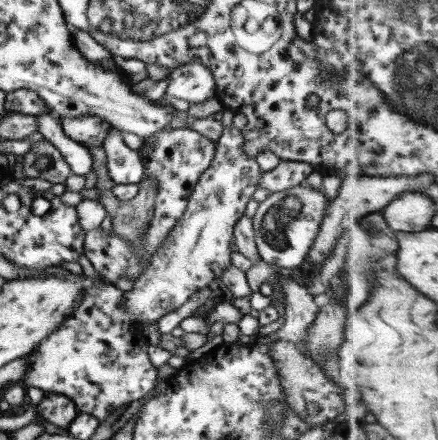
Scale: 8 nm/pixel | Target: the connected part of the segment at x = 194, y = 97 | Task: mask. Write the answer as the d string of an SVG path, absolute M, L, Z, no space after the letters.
M182 64L171 69L164 93L184 99L189 104L201 102L215 97L214 78L202 64Z

